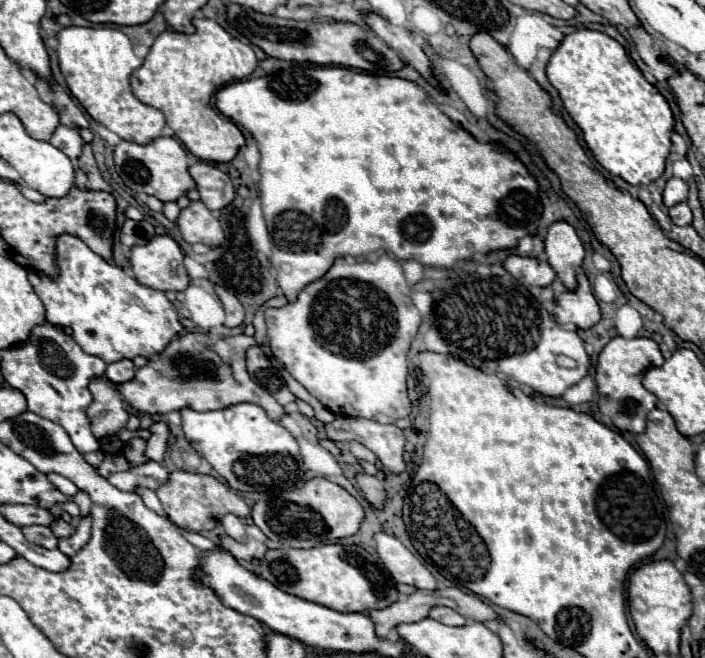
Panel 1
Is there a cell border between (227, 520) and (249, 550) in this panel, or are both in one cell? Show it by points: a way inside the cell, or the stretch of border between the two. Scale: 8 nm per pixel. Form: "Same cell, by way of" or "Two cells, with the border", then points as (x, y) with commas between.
Two cells, with the border (226, 534), (228, 534), (231, 538), (234, 538), (236, 541), (239, 541), (240, 543), (245, 542), (245, 538), (247, 538), (247, 523)

